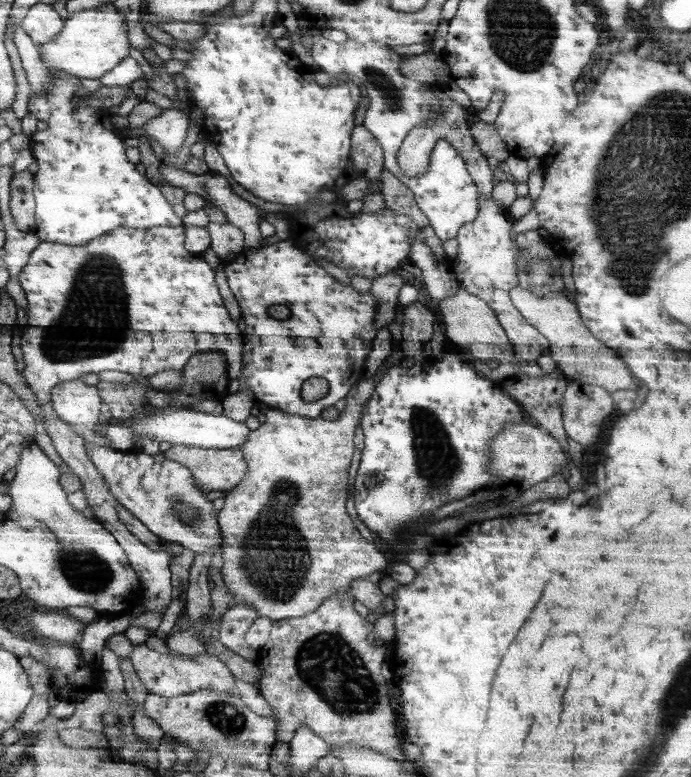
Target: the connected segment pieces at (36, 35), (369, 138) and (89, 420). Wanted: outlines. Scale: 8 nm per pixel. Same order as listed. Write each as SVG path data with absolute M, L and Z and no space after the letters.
M35 4L23 22L23 30L31 34L37 44L47 44L59 38L65 30L65 22L67 18L51 8L51 4Z
M365 124L355 126L353 132L353 150L351 156L355 160L355 172L361 174L367 182L377 182L383 178L385 168L385 150L379 138L375 138Z
M83 378L63 382L53 388L53 408L71 426L87 426L93 430L103 428L101 408L105 406L101 390L87 384Z

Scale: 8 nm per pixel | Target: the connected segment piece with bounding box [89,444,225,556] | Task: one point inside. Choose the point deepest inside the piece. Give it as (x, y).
(163, 494)

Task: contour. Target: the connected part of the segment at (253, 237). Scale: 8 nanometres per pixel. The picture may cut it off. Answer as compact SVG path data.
M163 164L161 166L161 176L173 184L173 186L179 186L183 190L187 190L189 194L199 194L203 198L207 198L215 208L219 208L231 224L239 226L241 230L245 230L245 250L261 250L267 246L267 238L261 236L261 230L259 230L259 222L263 220L263 210L259 210L255 204L251 204L249 200L245 200L243 196L239 196L233 188L231 188L231 182L223 176L223 174L215 174L215 172L207 172L207 174L193 174L193 172L185 172L185 170L179 170L179 168L173 168L169 164Z

